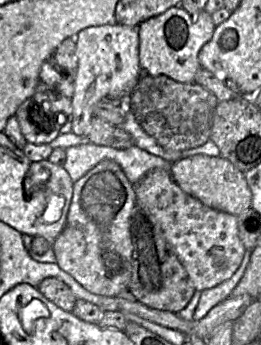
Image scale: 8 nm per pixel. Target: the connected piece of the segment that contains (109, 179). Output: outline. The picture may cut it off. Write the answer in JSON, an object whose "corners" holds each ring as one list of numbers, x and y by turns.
{"corners":[[103,160,99,162,94,168,88,171,83,177,74,182,73,193,68,210,67,221,64,229,58,235,58,237,52,242,52,248,56,256,56,263,59,267,70,274,78,283,80,283,89,292,109,297,117,297,123,290,129,289,129,283,132,275,132,252,133,245,131,242,131,218,132,210,136,206,136,196,134,192,134,186,127,179,121,167,112,160]]}

